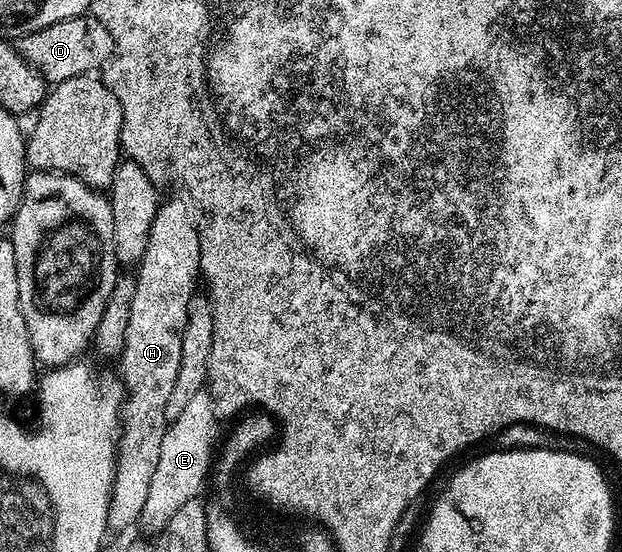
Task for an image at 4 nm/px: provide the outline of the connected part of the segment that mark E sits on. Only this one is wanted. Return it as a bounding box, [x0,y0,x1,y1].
[137,392,219,536]

